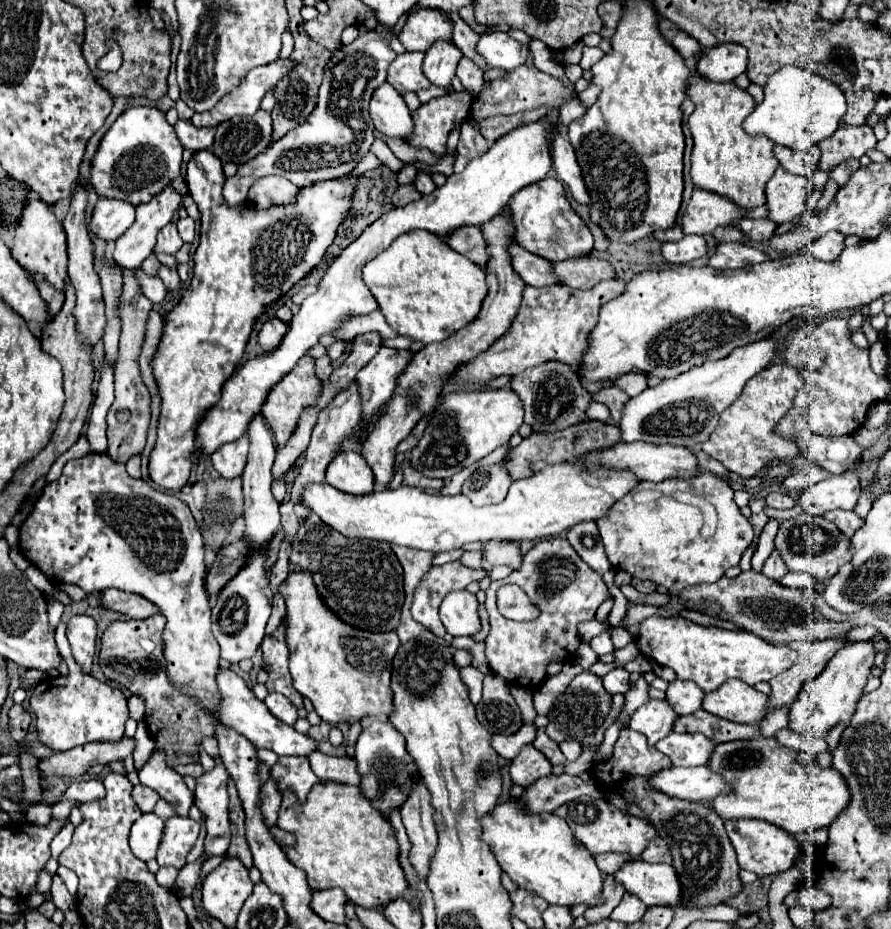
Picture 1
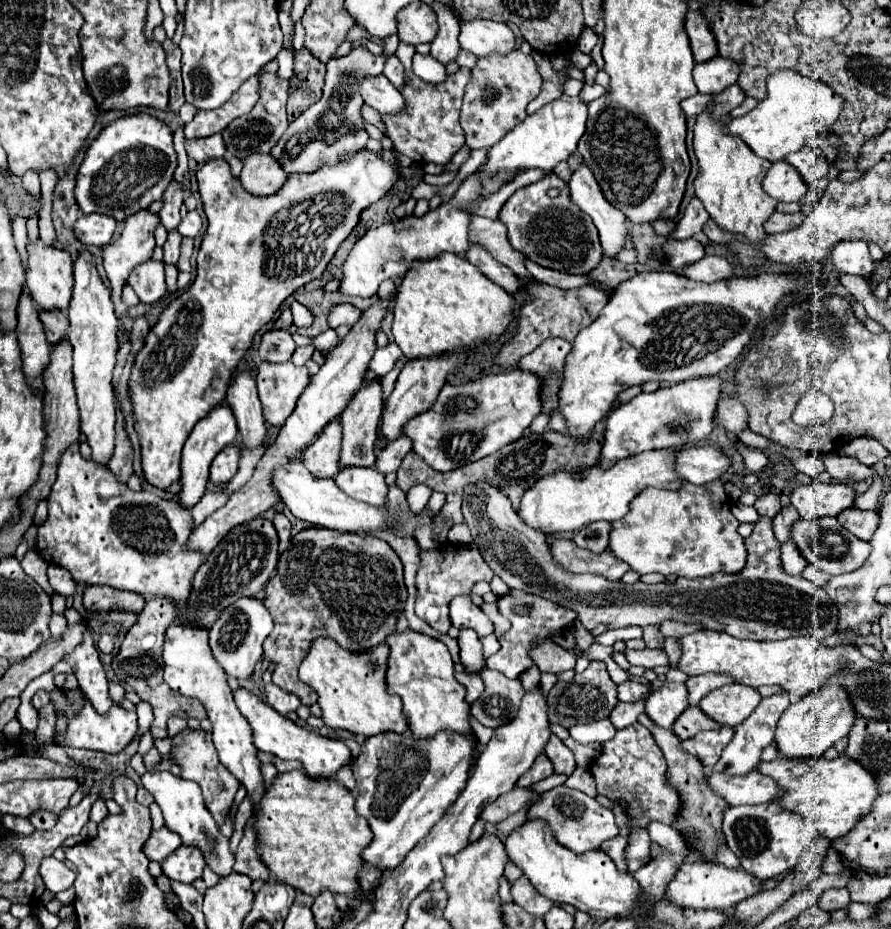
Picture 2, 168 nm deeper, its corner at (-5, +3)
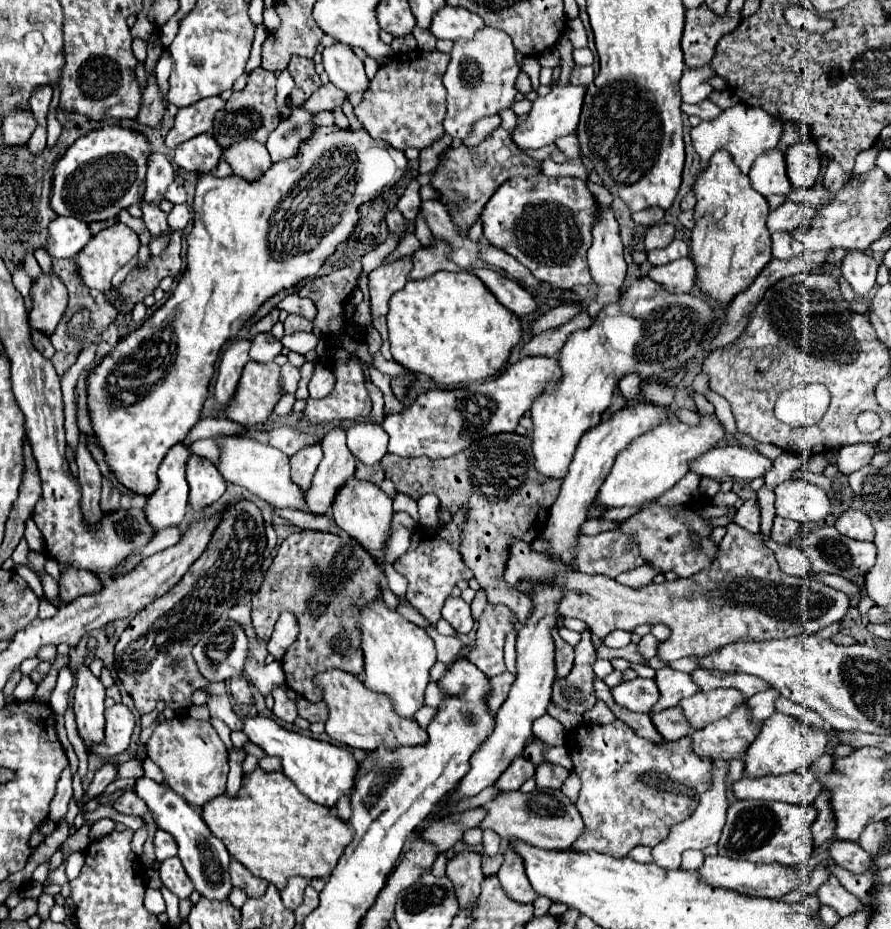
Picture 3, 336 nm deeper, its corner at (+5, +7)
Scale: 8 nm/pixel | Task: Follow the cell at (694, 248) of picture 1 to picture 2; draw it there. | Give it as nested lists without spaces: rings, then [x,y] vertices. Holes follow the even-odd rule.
[[[667,239],[663,245],[663,253],[667,263],[673,269],[681,269],[681,265],[691,265],[705,255],[705,247],[697,239]]]

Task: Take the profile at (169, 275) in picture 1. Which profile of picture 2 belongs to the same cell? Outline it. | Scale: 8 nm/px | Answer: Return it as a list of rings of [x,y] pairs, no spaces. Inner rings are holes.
[[[179,231],[169,233],[169,237],[167,237],[165,245],[163,245],[163,253],[165,253],[163,263],[165,263],[165,265],[177,265],[177,261],[179,261],[179,245],[181,245],[181,239],[183,239],[183,237],[181,237]]]

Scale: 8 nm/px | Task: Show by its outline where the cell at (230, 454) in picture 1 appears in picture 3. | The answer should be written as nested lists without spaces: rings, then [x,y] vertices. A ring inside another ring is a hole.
[[[195,455],[187,459],[187,483],[189,483],[189,505],[197,513],[213,505],[225,493],[227,487],[223,475],[219,475],[215,465]]]

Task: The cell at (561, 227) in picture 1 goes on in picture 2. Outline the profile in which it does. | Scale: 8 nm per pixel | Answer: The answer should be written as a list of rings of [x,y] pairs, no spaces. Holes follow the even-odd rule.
[[[547,173],[537,183],[515,191],[503,205],[499,219],[509,229],[511,245],[537,265],[581,275],[595,269],[603,257],[595,223],[571,201],[567,185],[555,173]],[[551,187],[559,187],[561,193],[557,197],[549,197],[547,191]]]

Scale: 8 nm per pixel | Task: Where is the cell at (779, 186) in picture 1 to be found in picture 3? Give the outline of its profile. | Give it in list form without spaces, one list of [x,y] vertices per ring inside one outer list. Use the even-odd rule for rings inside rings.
[[[779,147],[761,153],[749,171],[749,179],[755,191],[763,197],[767,195],[787,195],[791,191],[789,179],[785,175],[785,157]]]

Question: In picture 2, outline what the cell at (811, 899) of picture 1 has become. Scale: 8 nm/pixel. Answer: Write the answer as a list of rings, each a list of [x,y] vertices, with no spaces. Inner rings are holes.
[[[829,889],[819,899],[819,907],[823,911],[845,909],[849,903],[851,903],[851,899],[849,899],[849,891],[847,889]]]

